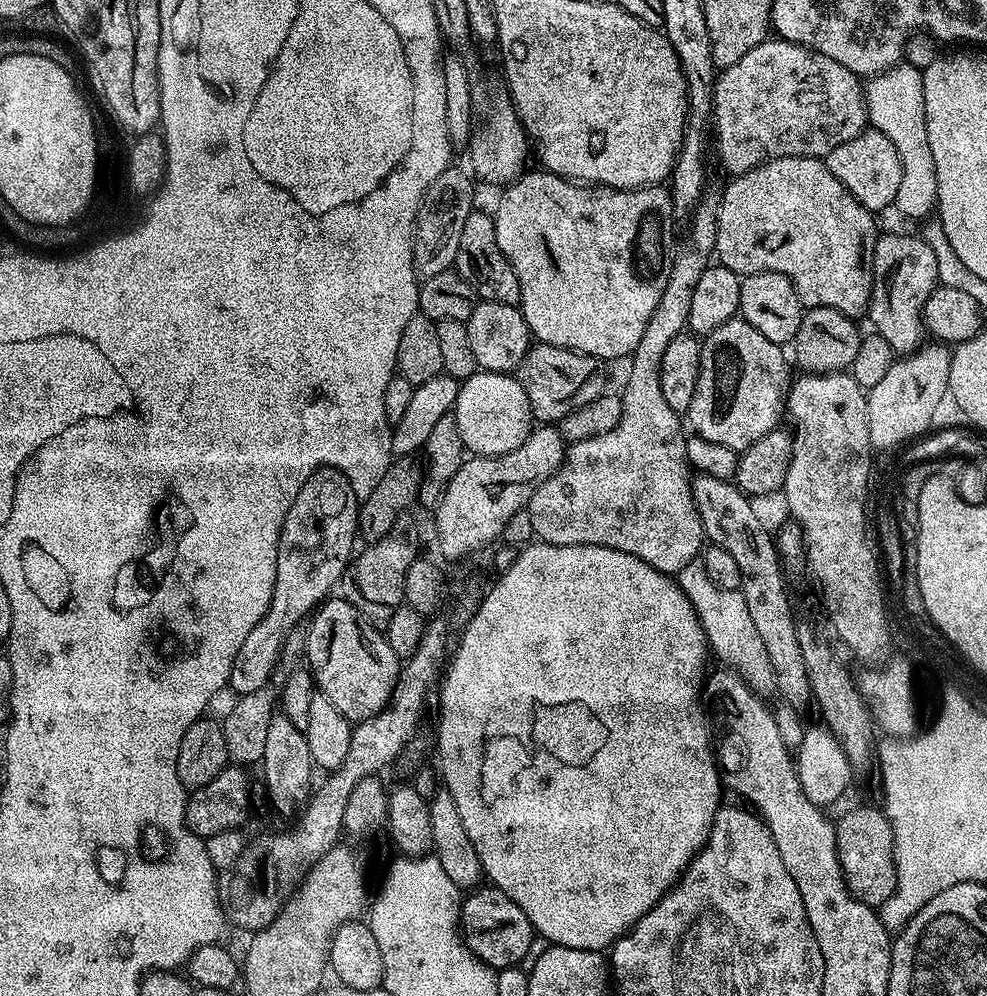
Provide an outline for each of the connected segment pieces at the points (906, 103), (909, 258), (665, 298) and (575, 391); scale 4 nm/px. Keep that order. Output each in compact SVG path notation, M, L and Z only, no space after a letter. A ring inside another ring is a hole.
M901 62L895 68L890 68L878 76L867 81L864 93L864 103L868 105L868 123L877 128L890 142L894 142L894 150L898 150L898 158L902 162L902 183L898 185L898 194L894 205L895 211L900 211L908 220L927 221L928 215L933 215L936 208L936 195L938 194L938 178L934 170L934 154L930 150L930 137L926 135L926 106L922 98L923 71L914 66Z
M892 232L889 236L877 235L876 245L872 251L872 297L868 300L866 320L873 324L875 335L886 338L890 342L893 353L907 354L921 347L926 329L922 323L922 313L926 298L940 284L938 278L938 258L934 258L934 250L927 239L916 236L903 236L900 232Z
M708 214L695 222L688 238L688 249L677 260L671 261L666 290L662 290L662 298L658 298L658 306L654 306L650 322L646 322L646 331L642 333L642 339L631 354L632 373L628 376L628 385L622 391L622 418L618 426L614 426L610 434L600 434L598 438L571 445L567 449L564 465L553 476L546 478L538 490L534 490L526 510L534 521L537 537L543 543L558 546L606 546L634 554L634 558L642 558L642 562L654 566L654 570L669 574L678 574L686 562L701 555L706 537L702 518L698 518L698 506L694 506L692 497L694 472L686 458L686 428L681 413L670 410L662 394L660 371L662 353L670 347L673 338L678 338L678 334L688 328L694 286L698 286L698 278L702 278L710 266L708 255L711 257L715 251L716 218Z
M533 343L518 369L522 390L526 390L526 398L530 398L533 421L544 426L555 425L571 412L605 395L609 391L608 368L605 361L597 360L594 356L584 356L568 348Z

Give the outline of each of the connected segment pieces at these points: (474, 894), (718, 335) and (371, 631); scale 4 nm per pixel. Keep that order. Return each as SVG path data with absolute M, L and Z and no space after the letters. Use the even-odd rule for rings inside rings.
M494 886L482 887L469 891L460 906L460 934L464 937L464 947L493 970L519 965L534 941L530 918L526 918L518 902L506 898L502 890Z
M742 318L728 320L718 326L718 330L703 337L700 345L698 390L694 390L694 402L690 402L690 410L686 413L690 428L692 423L691 431L710 442L730 446L739 454L777 427L781 423L780 416L782 420L786 412L786 393L790 387L784 352L781 345L770 342L770 338L765 338L763 334L758 334L758 330L754 330L754 326L750 326L750 322Z
M329 598L307 621L308 661L319 691L324 693L350 722L378 714L388 705L400 672L401 661L388 644L388 637L353 604L342 598Z

